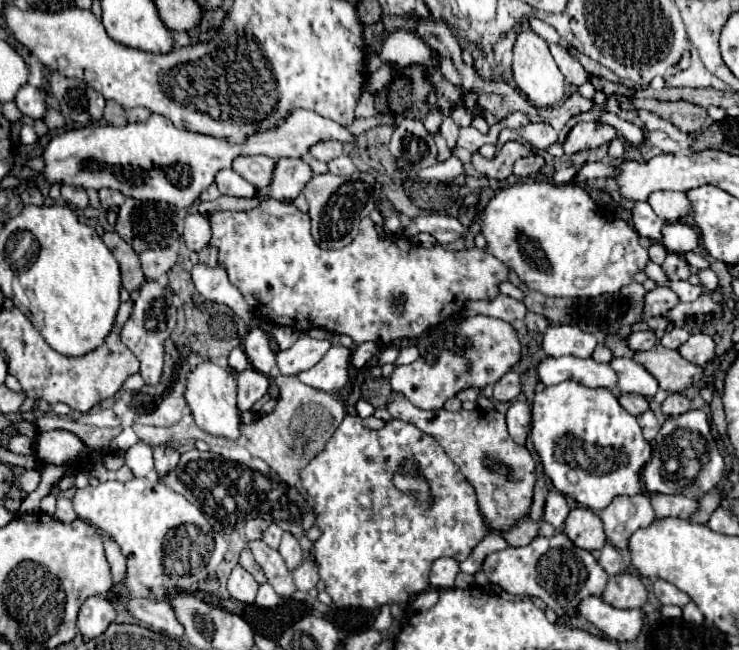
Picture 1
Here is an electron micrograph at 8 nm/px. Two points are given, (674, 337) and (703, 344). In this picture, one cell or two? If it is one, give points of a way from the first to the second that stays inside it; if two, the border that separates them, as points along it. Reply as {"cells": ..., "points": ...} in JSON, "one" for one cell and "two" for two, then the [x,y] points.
{"cells":"two","points":[[678,350],[678,347],[680,345],[683,345],[690,338],[691,334]]}

